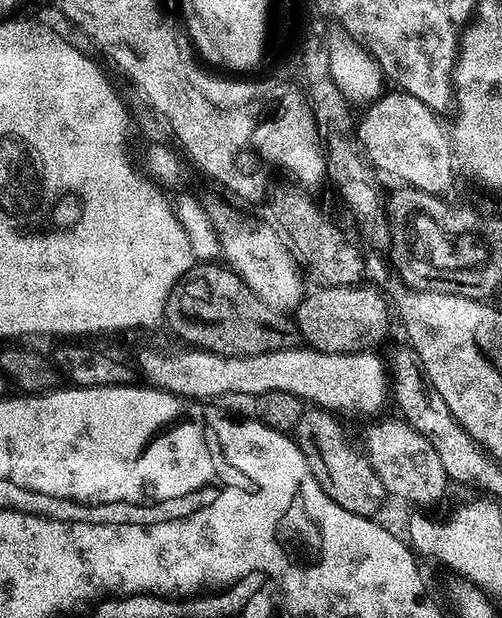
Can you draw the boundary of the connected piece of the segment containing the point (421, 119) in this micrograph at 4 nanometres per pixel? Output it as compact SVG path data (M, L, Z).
M399 90L385 91L365 108L368 109L361 120L359 117L354 136L369 165L377 173L385 172L409 188L435 196L447 193L452 184L454 153L449 133L440 125L441 117L409 92Z

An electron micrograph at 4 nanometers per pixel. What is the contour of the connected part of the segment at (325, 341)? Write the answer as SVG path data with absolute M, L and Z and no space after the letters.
M320 286L315 290L317 292L309 291L294 309L294 315L296 315L296 328L300 331L301 338L304 339L301 341L303 341L307 347L318 350L319 352L325 352L326 354L350 354L351 352L367 352L369 350L379 349L379 344L388 336L388 310L390 314L389 301L380 289L371 286L349 286L347 288L326 288Z

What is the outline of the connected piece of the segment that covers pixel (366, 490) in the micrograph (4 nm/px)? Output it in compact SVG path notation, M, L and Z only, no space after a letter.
M315 406L305 407L302 418L298 418L298 426L294 433L296 445L302 450L314 478L342 506L342 510L350 510L350 514L375 517L376 511L386 501L386 493L382 486L382 478L370 466L367 455L360 452L348 441L344 428L333 413Z

